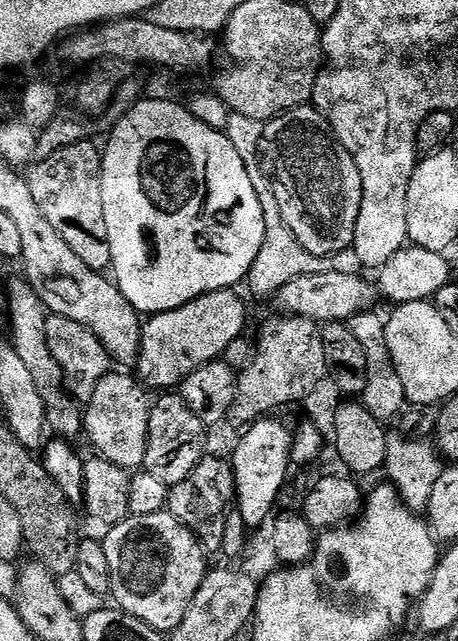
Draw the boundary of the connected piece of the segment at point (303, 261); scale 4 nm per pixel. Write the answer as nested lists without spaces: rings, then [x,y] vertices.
[[[229,115],[226,135],[230,146],[238,150],[238,158],[246,166],[246,174],[250,174],[250,182],[254,186],[254,194],[258,194],[258,202],[262,202],[262,218],[266,218],[266,238],[262,242],[262,250],[258,250],[258,258],[248,272],[246,288],[256,296],[275,297],[294,278],[306,278],[306,274],[350,274],[359,276],[365,271],[364,263],[354,251],[339,252],[331,258],[321,258],[310,254],[294,238],[294,234],[286,226],[280,213],[278,198],[273,181],[266,175],[262,163],[262,145],[264,143],[264,124],[245,116]]]

